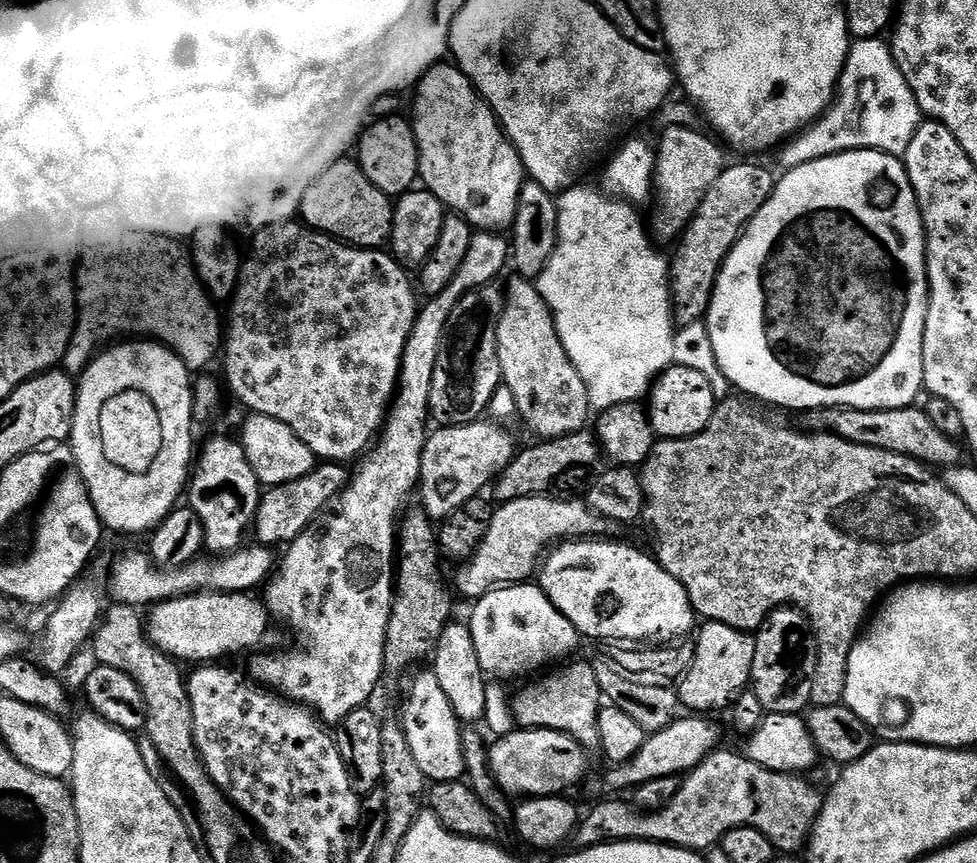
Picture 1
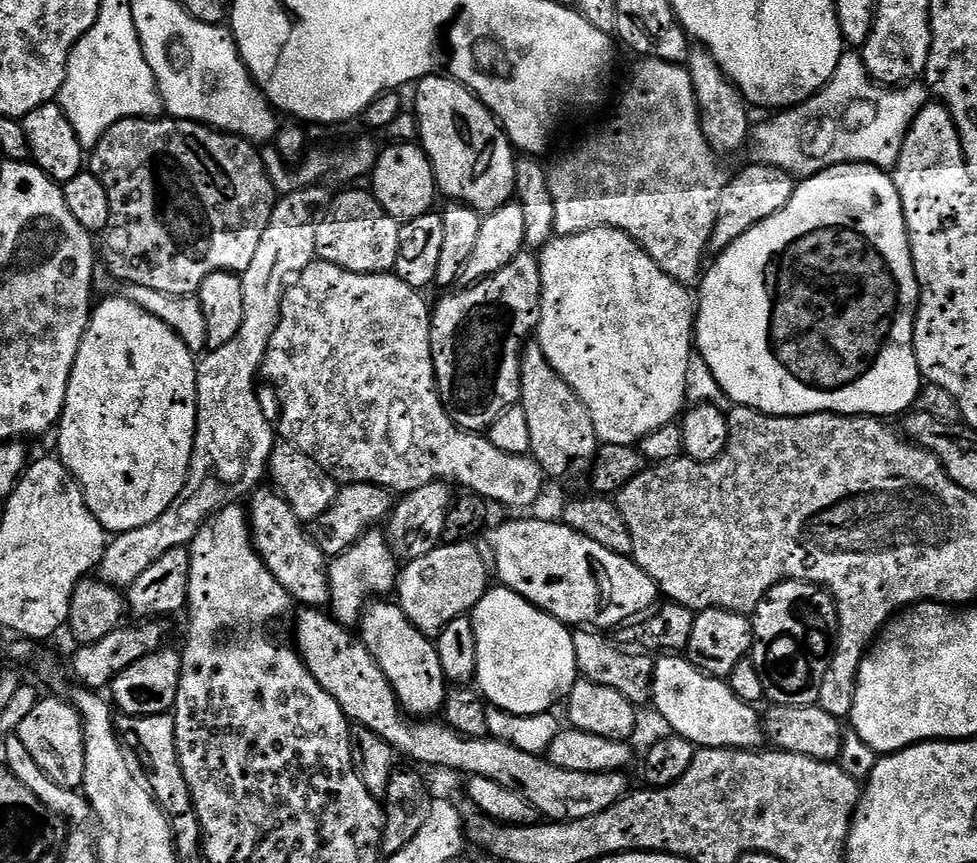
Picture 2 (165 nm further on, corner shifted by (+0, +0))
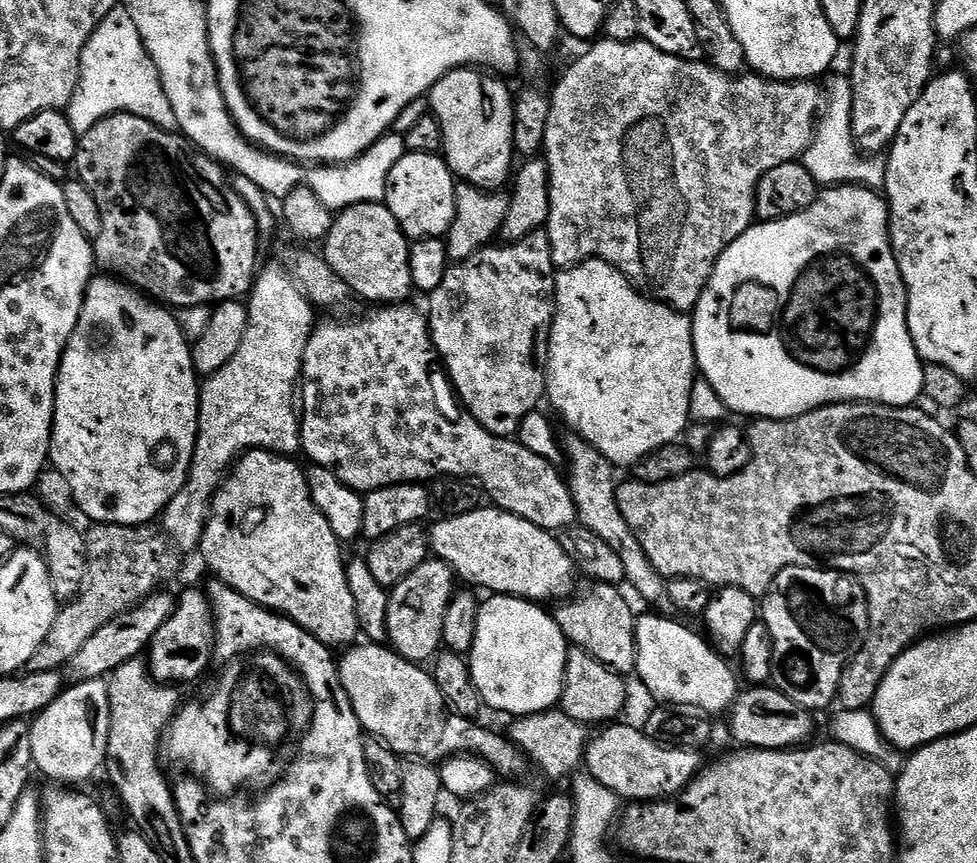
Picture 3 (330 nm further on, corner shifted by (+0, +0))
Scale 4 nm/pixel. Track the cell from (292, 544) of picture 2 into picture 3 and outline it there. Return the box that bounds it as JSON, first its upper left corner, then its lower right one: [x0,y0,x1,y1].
[198,448,362,650]

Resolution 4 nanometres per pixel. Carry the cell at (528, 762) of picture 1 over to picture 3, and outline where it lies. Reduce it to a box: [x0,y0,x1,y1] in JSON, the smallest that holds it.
[583,722,700,802]

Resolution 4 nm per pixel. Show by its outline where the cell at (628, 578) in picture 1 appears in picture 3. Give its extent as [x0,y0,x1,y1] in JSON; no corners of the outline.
[430,506,577,602]

